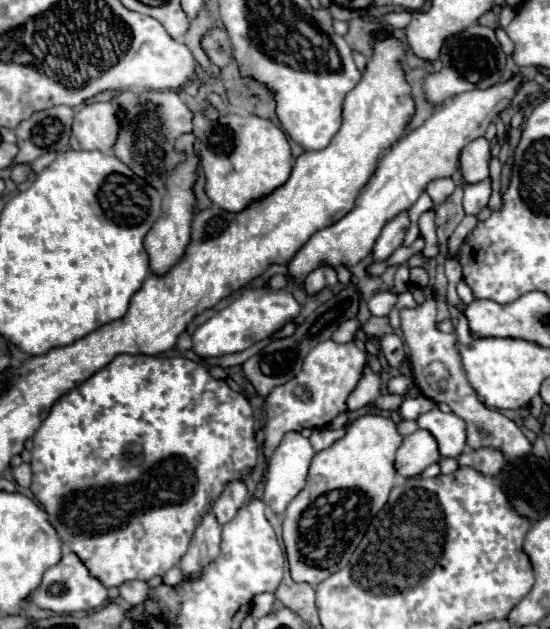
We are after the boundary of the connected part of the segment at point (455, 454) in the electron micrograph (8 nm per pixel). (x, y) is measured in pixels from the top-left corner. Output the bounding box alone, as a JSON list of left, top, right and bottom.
[417,404,467,458]

